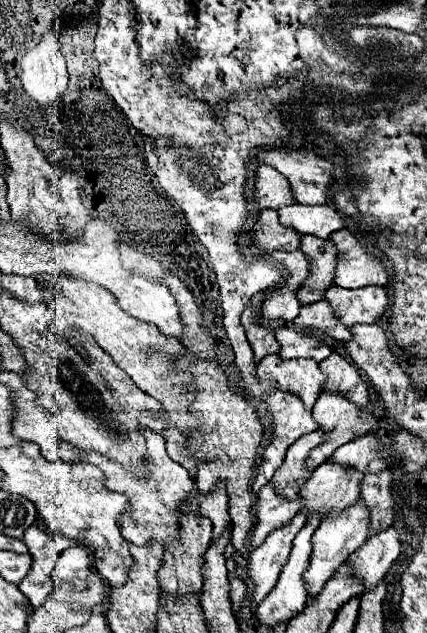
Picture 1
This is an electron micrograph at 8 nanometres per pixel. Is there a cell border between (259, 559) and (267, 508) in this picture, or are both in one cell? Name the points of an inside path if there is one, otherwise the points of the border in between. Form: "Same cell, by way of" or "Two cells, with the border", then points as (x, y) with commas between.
Two cells, with the border (248, 552), (254, 551), (260, 544), (263, 544), (267, 535), (288, 523), (288, 520), (291, 520), (298, 514)

